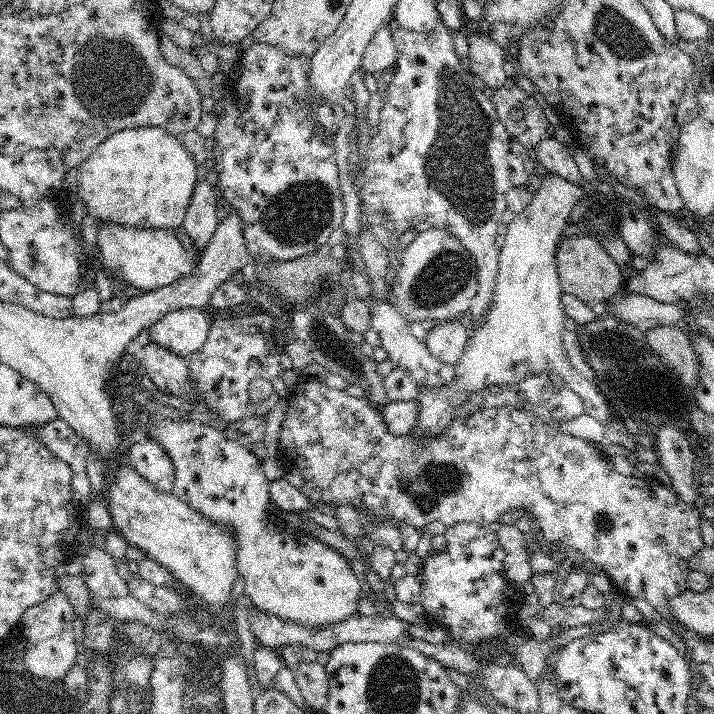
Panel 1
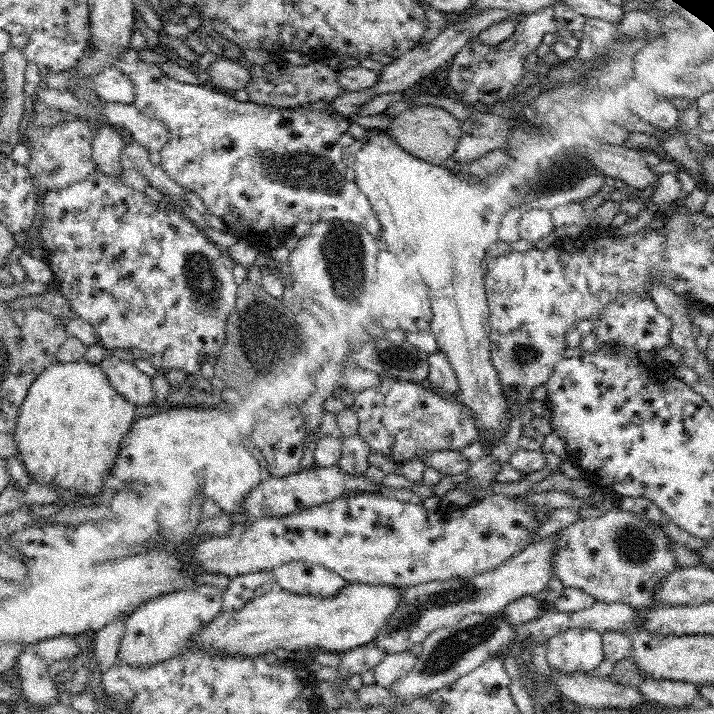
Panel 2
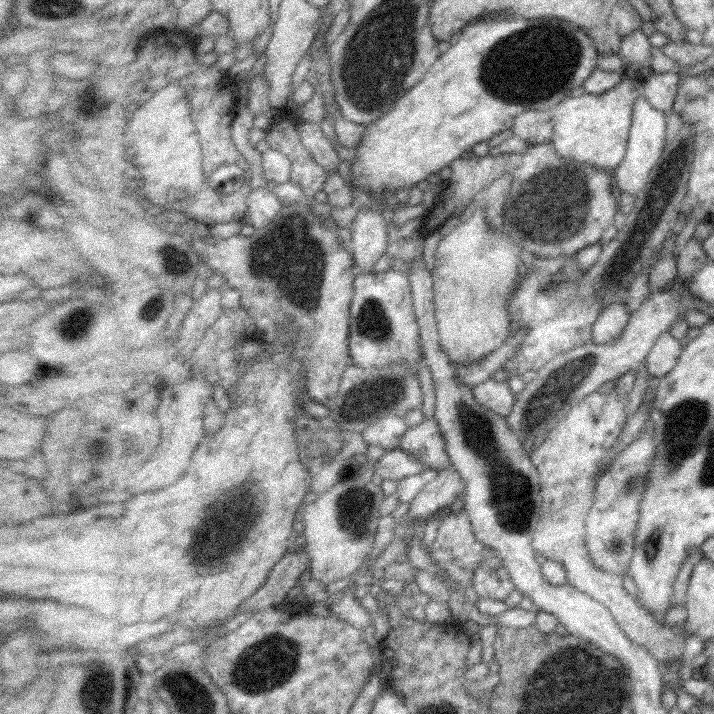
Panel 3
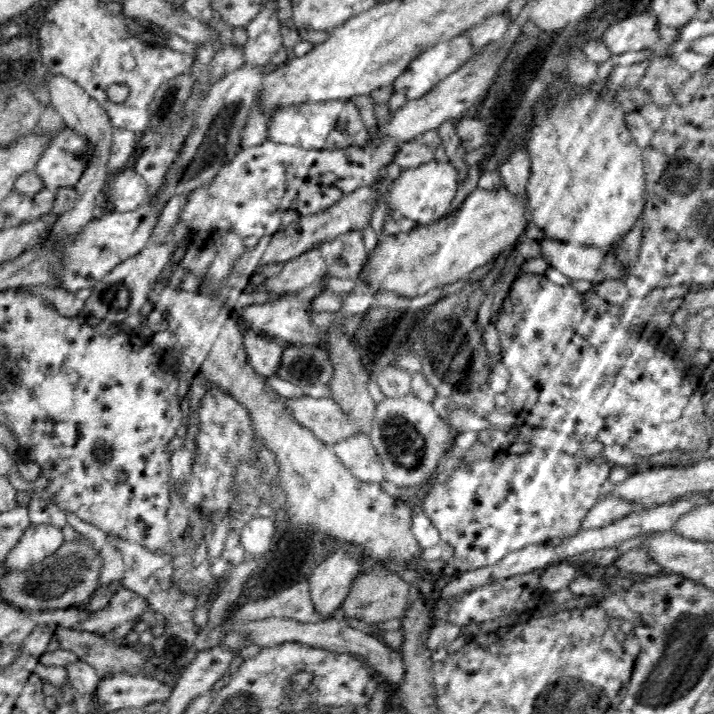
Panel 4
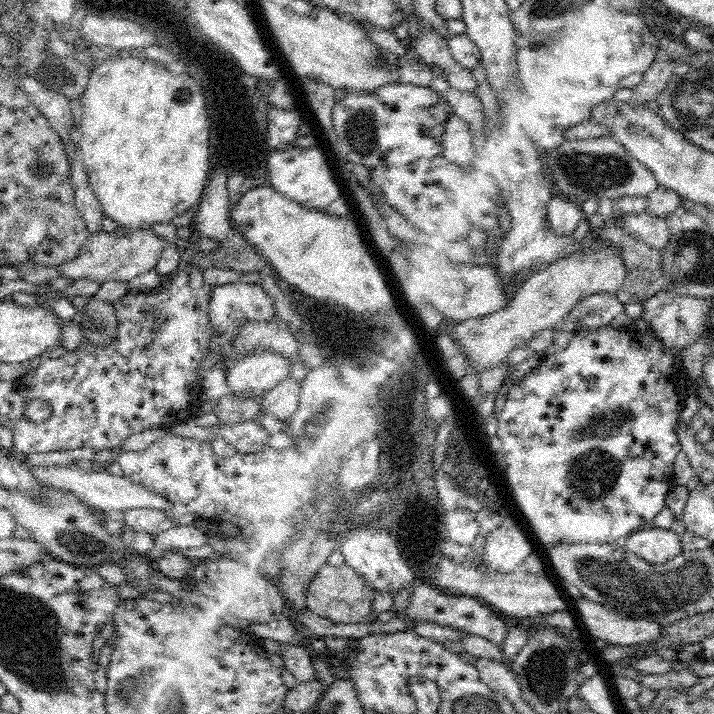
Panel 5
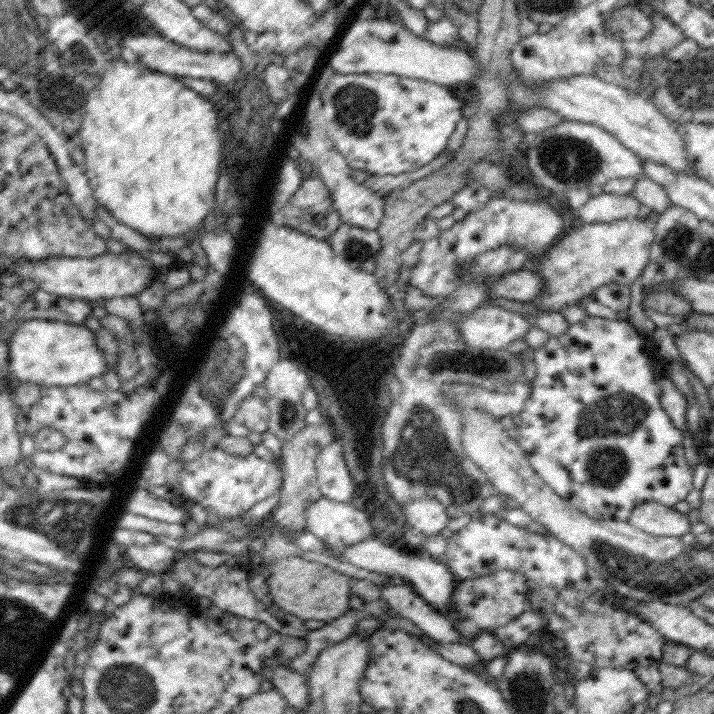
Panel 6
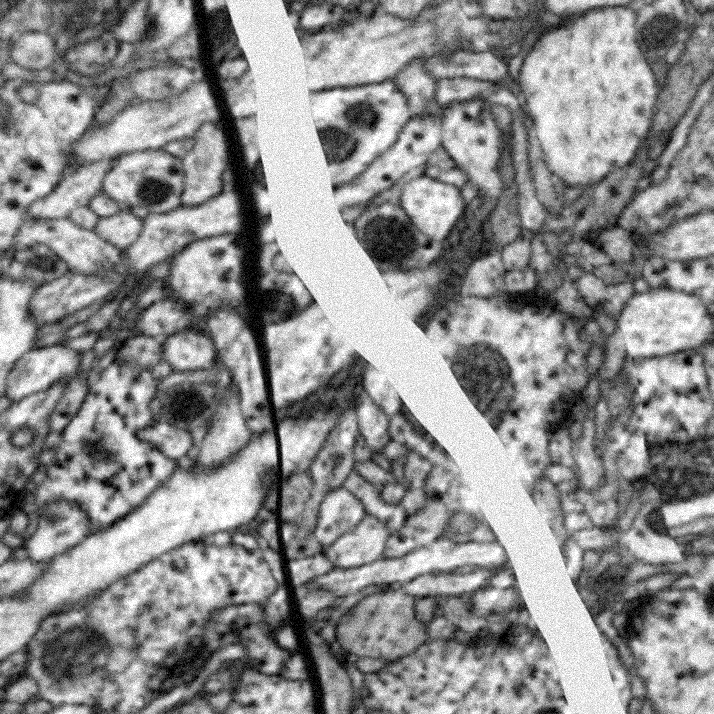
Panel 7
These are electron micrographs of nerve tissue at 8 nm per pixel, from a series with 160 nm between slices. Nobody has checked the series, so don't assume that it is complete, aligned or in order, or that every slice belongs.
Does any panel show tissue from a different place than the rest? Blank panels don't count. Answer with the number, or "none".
3

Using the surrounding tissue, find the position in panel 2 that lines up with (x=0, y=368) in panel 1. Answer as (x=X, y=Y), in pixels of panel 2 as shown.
(x=135, y=626)

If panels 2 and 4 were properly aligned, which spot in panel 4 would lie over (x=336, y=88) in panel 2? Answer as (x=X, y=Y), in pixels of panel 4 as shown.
(x=471, y=607)

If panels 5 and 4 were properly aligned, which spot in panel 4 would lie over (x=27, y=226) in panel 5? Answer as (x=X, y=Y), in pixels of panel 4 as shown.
(x=697, y=236)

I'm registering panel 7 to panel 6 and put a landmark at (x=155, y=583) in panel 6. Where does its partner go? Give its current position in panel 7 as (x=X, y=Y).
(x=510, y=624)

